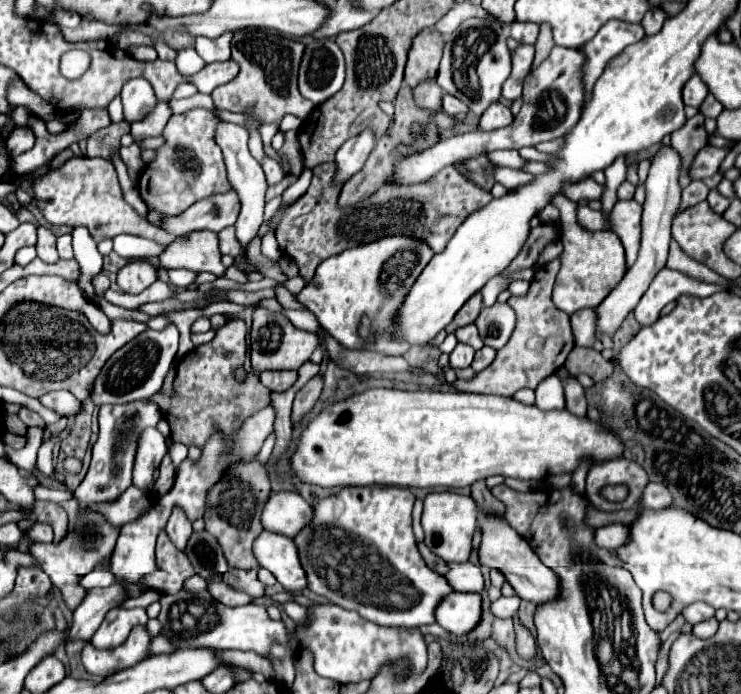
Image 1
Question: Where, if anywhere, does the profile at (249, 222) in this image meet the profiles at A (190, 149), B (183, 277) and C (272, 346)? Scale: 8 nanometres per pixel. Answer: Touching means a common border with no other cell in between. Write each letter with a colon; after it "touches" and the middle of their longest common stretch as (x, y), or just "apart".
A: touches (222, 155)
B: apart
C: apart

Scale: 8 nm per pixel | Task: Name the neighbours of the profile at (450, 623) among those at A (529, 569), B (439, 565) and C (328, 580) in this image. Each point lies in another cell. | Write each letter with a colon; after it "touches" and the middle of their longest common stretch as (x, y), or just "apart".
A: apart
B: apart
C: touches (439, 602)

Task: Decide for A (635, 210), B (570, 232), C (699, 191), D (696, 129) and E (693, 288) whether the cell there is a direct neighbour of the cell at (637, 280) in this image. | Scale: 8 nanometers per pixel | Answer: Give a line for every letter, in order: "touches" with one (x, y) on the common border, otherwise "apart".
A: touches (640, 237)
B: touches (611, 290)
C: touches (680, 200)
D: touches (680, 165)
E: touches (647, 286)

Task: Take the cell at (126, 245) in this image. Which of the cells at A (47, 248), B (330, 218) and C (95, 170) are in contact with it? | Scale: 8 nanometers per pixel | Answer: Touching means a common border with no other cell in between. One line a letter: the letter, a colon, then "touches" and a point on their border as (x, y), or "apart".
A: apart
B: apart
C: touches (133, 234)

